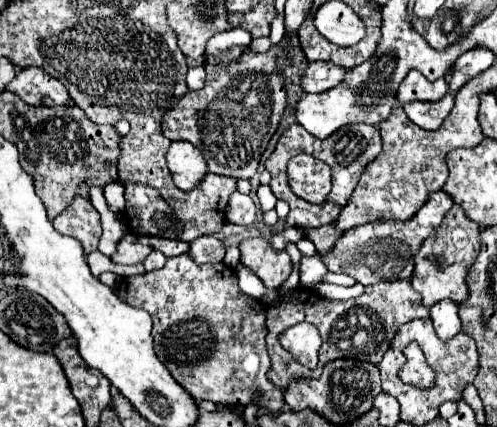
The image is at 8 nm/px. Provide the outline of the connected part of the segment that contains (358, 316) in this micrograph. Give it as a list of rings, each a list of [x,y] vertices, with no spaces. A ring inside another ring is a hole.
[[[379,282],[367,286],[363,296],[351,300],[329,300],[319,296],[315,290],[301,288],[295,298],[267,308],[269,334],[266,336],[266,345],[271,358],[271,368],[267,372],[267,378],[273,382],[273,386],[287,390],[291,380],[319,378],[323,366],[337,358],[355,358],[355,360],[377,364],[381,362],[383,354],[389,350],[391,344],[389,340],[393,340],[399,326],[425,316],[429,316],[429,310],[421,304],[421,296],[411,288],[411,282]],[[299,322],[311,322],[321,332],[323,346],[319,350],[317,370],[305,370],[305,366],[291,366],[291,354],[283,350],[277,340],[281,330],[287,330],[289,326]]]

